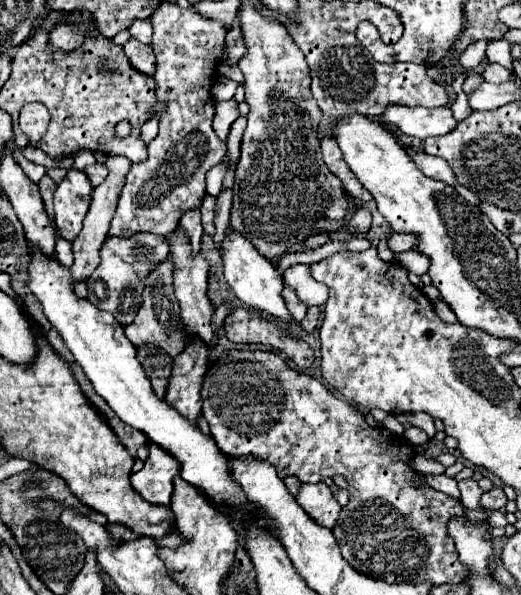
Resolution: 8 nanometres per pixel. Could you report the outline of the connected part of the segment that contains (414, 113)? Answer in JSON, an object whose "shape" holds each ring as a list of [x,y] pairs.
{"shape":[[[391,104],[381,118],[383,124],[395,124],[403,134],[415,138],[429,138],[429,136],[443,136],[451,132],[457,124],[449,106],[443,108],[407,108],[401,104]]]}

